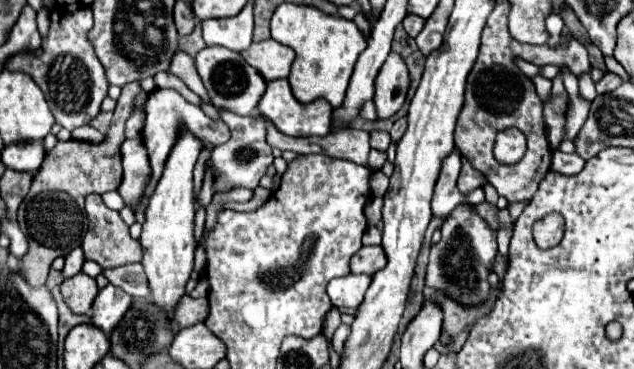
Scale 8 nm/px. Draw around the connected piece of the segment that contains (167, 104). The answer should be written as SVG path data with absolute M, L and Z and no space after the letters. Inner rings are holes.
M155 89L155 91L147 93L147 101L145 101L145 107L143 107L143 109L145 109L145 117L147 117L147 119L145 119L145 127L143 127L143 143L145 143L145 147L147 147L149 161L151 161L151 173L153 173L153 175L151 175L151 183L149 183L149 187L147 187L147 191L145 191L145 197L143 197L143 209L145 209L147 199L149 199L149 195L153 193L153 187L157 185L157 179L161 177L165 159L167 159L171 147L175 145L177 125L179 125L179 123L185 123L187 129L189 129L191 133L195 133L195 135L203 141L203 145L205 145L205 143L211 143L211 145L221 145L221 143L225 143L225 141L229 139L229 127L227 127L223 121L213 121L213 119L209 119L209 117L201 111L201 107L187 103L187 101L181 97L181 93L177 93L175 89Z

